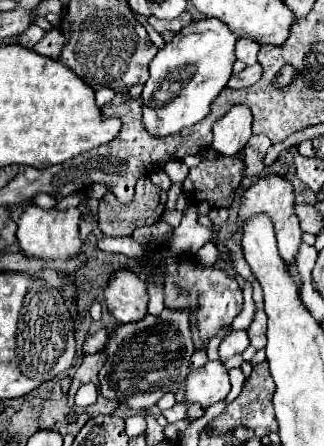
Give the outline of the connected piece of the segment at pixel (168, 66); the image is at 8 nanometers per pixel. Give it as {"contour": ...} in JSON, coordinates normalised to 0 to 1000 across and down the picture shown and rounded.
{"contour":[[[627,38],[608,47],[590,47],[559,74],[546,74],[546,83],[534,83],[528,96],[515,96],[460,141],[460,182],[448,186],[441,200],[441,271],[448,271],[448,289],[460,289],[460,298],[472,303],[534,303],[552,298],[571,285],[590,285],[602,276],[614,276],[620,267],[633,267],[633,258],[645,253],[645,235],[651,226],[694,200],[713,159],[719,159],[719,141],[725,141],[725,96],[738,92],[738,78],[725,78],[694,52],[682,52],[664,38]]]}

